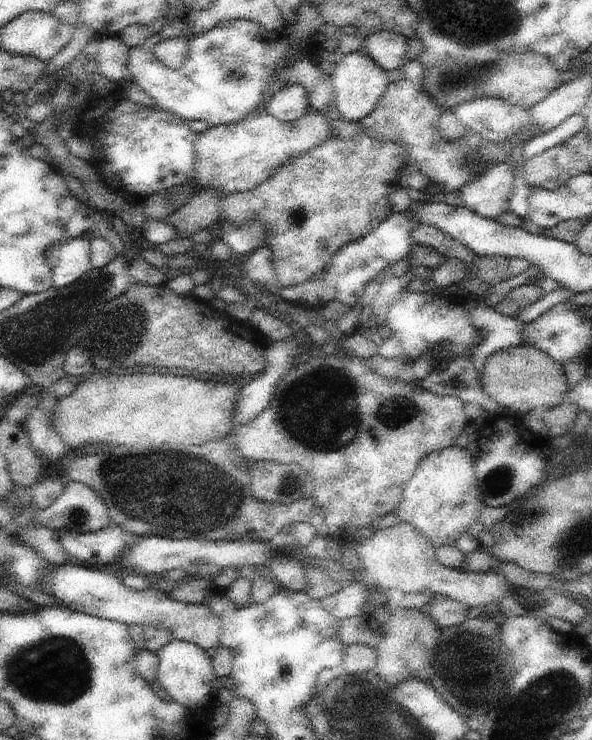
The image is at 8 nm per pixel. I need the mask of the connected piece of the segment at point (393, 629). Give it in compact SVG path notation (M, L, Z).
M397 608L391 614L391 620L382 630L382 640L377 649L377 668L375 673L390 686L398 686L408 678L417 678L430 682L434 672L434 659L440 627L431 615L420 612L420 609Z

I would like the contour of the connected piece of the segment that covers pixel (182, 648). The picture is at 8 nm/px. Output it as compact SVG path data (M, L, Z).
M174 639L164 648L156 652L158 656L158 680L166 692L184 708L200 709L214 699L215 689L212 687L216 679L212 659L203 648L185 640Z

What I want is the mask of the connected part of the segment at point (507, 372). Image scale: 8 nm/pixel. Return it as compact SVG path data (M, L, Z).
M532 345L509 346L498 352L494 352L480 377L482 390L492 397L496 402L499 402L503 407L512 411L514 414L528 414L534 408L544 407L550 409L555 407L560 402L565 402L570 386L566 382L566 372L564 365L556 362L554 358L550 358L544 350L536 348Z

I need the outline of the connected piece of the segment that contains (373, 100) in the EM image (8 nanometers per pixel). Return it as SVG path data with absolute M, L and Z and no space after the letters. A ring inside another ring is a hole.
M363 48L338 57L336 68L331 75L336 95L335 114L350 122L359 122L370 116L391 83L386 71L380 68Z

